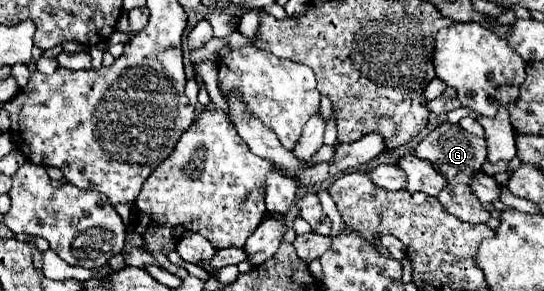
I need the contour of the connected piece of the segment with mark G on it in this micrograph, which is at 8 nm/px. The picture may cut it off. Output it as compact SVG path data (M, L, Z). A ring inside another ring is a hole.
M443 122L439 128L435 128L433 132L429 132L427 138L423 138L423 142L419 142L415 146L415 154L419 158L425 158L425 160L433 162L437 166L437 170L443 176L447 176L449 186L437 196L439 202L445 206L447 212L451 212L453 216L457 216L457 218L461 218L465 222L487 222L491 218L489 212L483 210L481 202L471 192L471 186L469 186L469 182L473 178L473 172L479 172L481 164L487 160L485 138L477 138L477 136L469 134L459 124Z

